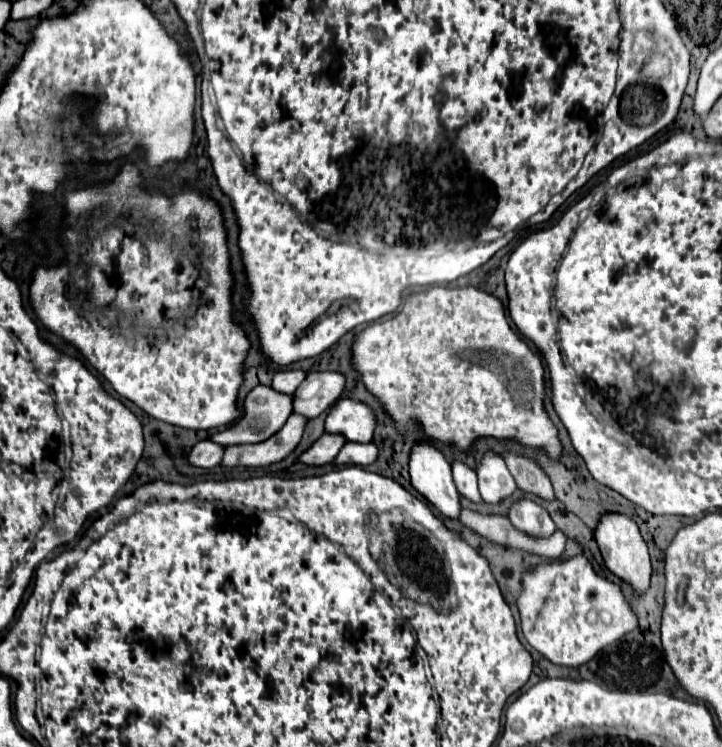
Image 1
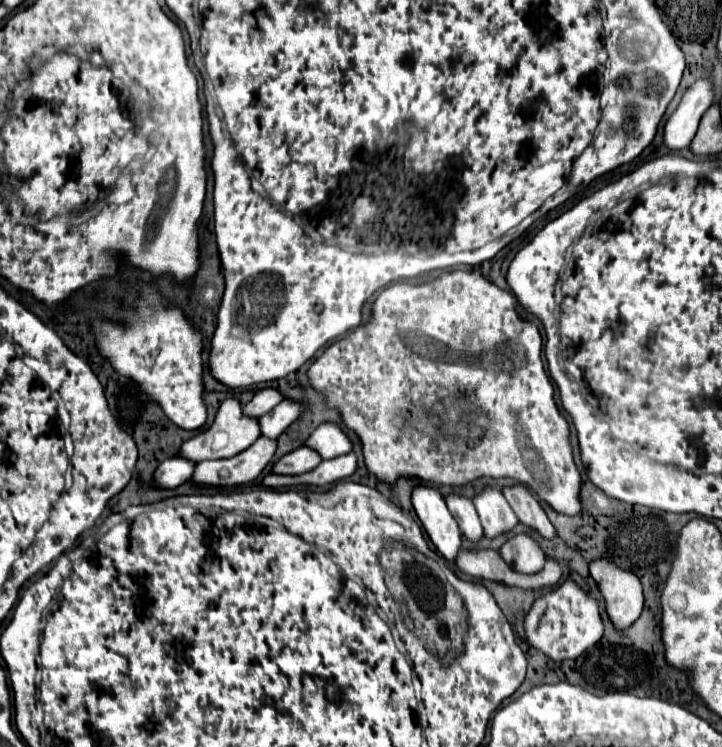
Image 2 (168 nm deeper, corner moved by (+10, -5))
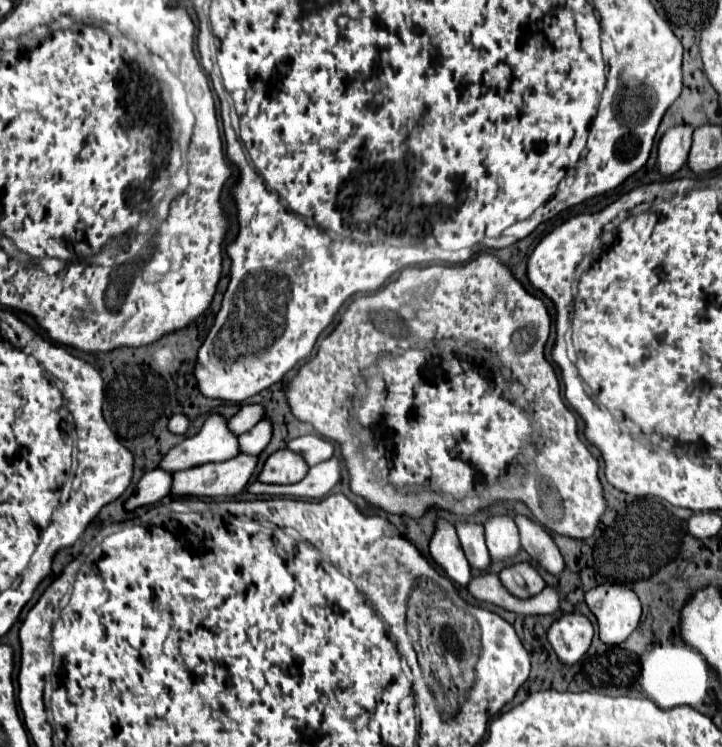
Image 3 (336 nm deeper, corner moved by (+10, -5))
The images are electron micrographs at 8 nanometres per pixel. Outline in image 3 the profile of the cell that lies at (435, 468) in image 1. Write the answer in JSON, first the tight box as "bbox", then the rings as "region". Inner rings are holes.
{"bbox":[430,518,470,586],"region":[[[438,518],[436,526],[434,526],[434,534],[430,540],[430,554],[434,558],[434,562],[438,566],[444,568],[446,576],[458,584],[458,586],[466,586],[470,580],[470,564],[462,552],[462,546],[458,542],[456,530],[454,526],[444,520]]]}

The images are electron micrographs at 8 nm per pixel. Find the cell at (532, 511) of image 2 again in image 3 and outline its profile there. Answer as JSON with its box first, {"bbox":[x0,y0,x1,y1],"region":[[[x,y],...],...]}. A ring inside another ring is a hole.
{"bbox":[514,514,564,574],"region":[[[522,514],[514,516],[514,522],[520,530],[520,544],[522,548],[538,560],[540,566],[544,566],[548,572],[558,574],[564,568],[564,560],[562,554],[556,546],[556,542],[552,540],[552,536],[544,530],[544,526],[540,526],[536,520],[526,518]]]}

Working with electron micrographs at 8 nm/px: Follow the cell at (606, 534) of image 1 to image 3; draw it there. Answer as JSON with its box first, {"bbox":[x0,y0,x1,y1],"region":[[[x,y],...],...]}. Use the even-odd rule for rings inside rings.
{"bbox":[586,582,640,644],"region":[[[604,582],[586,592],[586,604],[598,618],[598,632],[604,644],[624,642],[640,620],[640,600],[622,582]]]}

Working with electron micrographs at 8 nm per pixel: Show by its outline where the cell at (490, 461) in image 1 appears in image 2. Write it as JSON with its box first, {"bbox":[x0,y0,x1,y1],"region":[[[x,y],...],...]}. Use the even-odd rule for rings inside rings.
{"bbox":[474,488,518,538],"region":[[[486,488],[482,494],[478,494],[474,498],[474,506],[478,510],[486,538],[496,538],[504,532],[510,532],[518,524],[518,518],[512,512],[510,504],[502,492],[494,488]]]}

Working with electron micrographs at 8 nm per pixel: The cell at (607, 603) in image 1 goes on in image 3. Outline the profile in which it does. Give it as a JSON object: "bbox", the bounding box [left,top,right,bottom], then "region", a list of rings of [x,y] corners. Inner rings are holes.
{"bbox":[546,612,594,664],"region":[[[562,612],[558,618],[562,618],[562,622],[552,622],[546,638],[564,664],[574,664],[590,648],[594,628],[580,612]]]}

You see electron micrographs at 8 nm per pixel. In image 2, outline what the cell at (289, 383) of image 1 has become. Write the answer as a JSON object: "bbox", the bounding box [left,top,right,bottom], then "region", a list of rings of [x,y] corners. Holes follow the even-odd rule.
{"bbox":[244,388,282,418],"region":[[[262,388],[244,406],[244,414],[250,416],[250,418],[260,418],[260,416],[268,414],[280,402],[282,402],[282,394],[278,390],[274,390],[274,388]]]}

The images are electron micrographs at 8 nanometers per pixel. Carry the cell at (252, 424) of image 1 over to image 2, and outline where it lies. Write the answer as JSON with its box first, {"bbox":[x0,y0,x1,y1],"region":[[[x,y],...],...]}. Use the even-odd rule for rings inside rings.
{"bbox":[178,398,260,462],"region":[[[228,398],[220,404],[218,414],[212,422],[212,426],[200,434],[196,434],[194,438],[186,440],[178,452],[180,458],[188,458],[190,462],[202,462],[202,460],[212,460],[212,458],[232,458],[236,454],[240,454],[242,450],[250,448],[256,440],[260,438],[260,426],[258,420],[244,416],[242,406],[236,398]]]}

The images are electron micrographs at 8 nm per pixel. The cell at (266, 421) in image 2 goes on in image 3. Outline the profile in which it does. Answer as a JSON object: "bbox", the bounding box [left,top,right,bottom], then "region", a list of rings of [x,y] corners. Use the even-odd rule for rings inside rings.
{"bbox":[240,418,272,454],"region":[[[262,418],[250,432],[240,436],[240,452],[260,454],[270,440],[272,440],[272,422],[270,418]]]}

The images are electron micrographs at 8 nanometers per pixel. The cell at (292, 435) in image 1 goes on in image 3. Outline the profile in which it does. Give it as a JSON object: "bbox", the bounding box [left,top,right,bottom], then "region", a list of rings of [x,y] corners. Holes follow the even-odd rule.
{"bbox":[172,454,258,496],"region":[[[238,454],[226,462],[212,462],[174,474],[172,494],[176,496],[238,496],[252,478],[258,456]]]}

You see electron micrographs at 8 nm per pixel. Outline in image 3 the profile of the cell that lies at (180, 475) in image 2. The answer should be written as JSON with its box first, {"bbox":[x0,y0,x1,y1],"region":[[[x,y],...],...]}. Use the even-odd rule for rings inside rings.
{"bbox":[126,468,172,510],"region":[[[154,468],[146,472],[136,484],[134,494],[126,500],[126,510],[134,510],[146,504],[156,504],[170,494],[170,488],[172,488],[172,474],[166,470]]]}

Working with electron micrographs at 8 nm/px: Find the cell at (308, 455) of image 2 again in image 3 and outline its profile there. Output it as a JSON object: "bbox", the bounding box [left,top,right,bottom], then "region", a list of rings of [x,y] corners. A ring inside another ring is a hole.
{"bbox":[258,448,308,484],"region":[[[284,448],[266,460],[258,480],[266,484],[296,484],[308,474],[308,468],[308,462],[300,454]]]}

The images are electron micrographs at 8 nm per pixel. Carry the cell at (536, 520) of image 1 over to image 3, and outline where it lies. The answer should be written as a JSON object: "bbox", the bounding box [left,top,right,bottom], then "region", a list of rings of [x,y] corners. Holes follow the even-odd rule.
{"bbox":[500,562,546,598],"region":[[[518,562],[518,564],[506,566],[500,572],[500,580],[518,598],[528,598],[532,594],[538,594],[546,586],[542,576],[530,562]]]}

